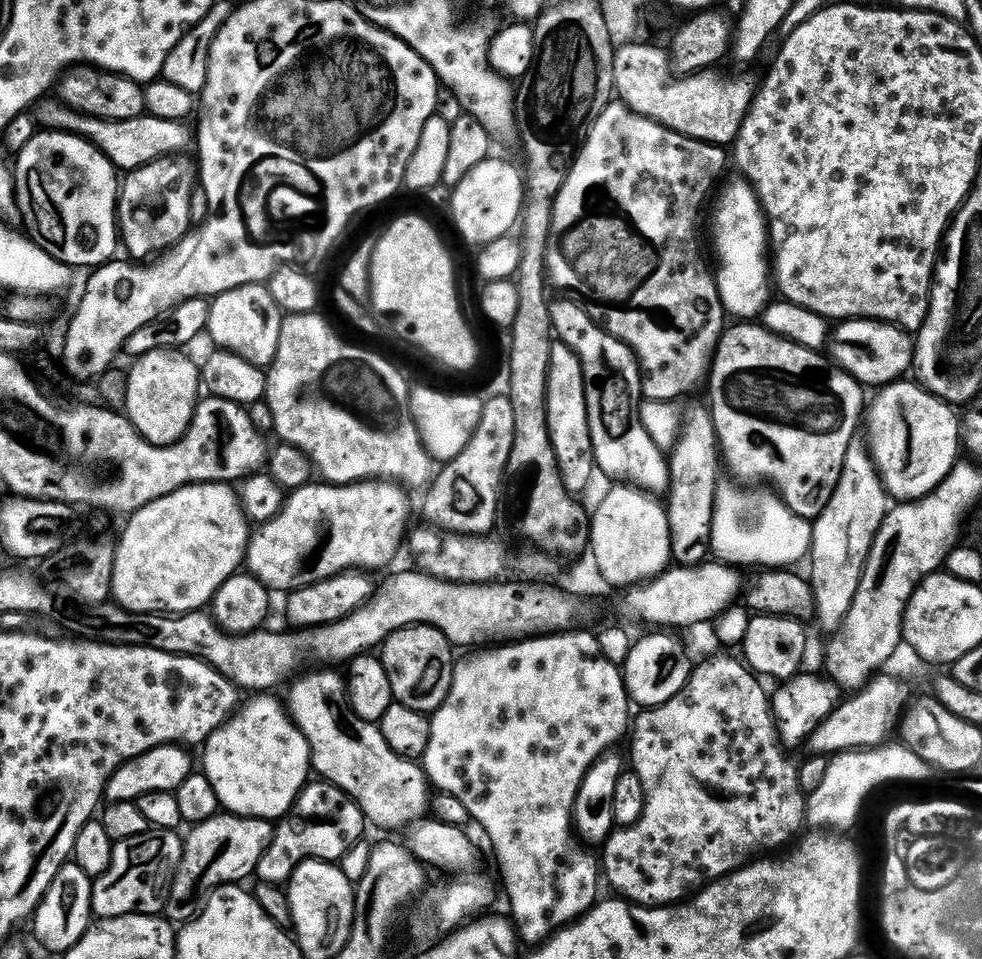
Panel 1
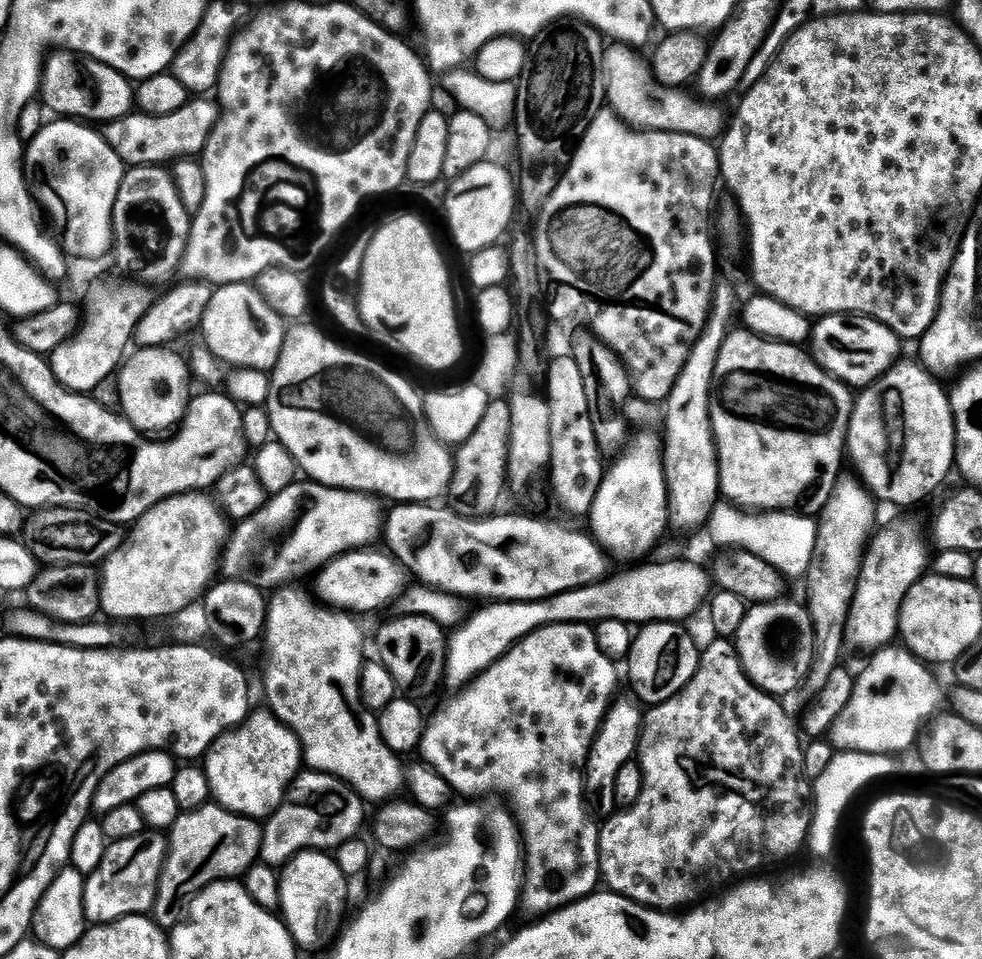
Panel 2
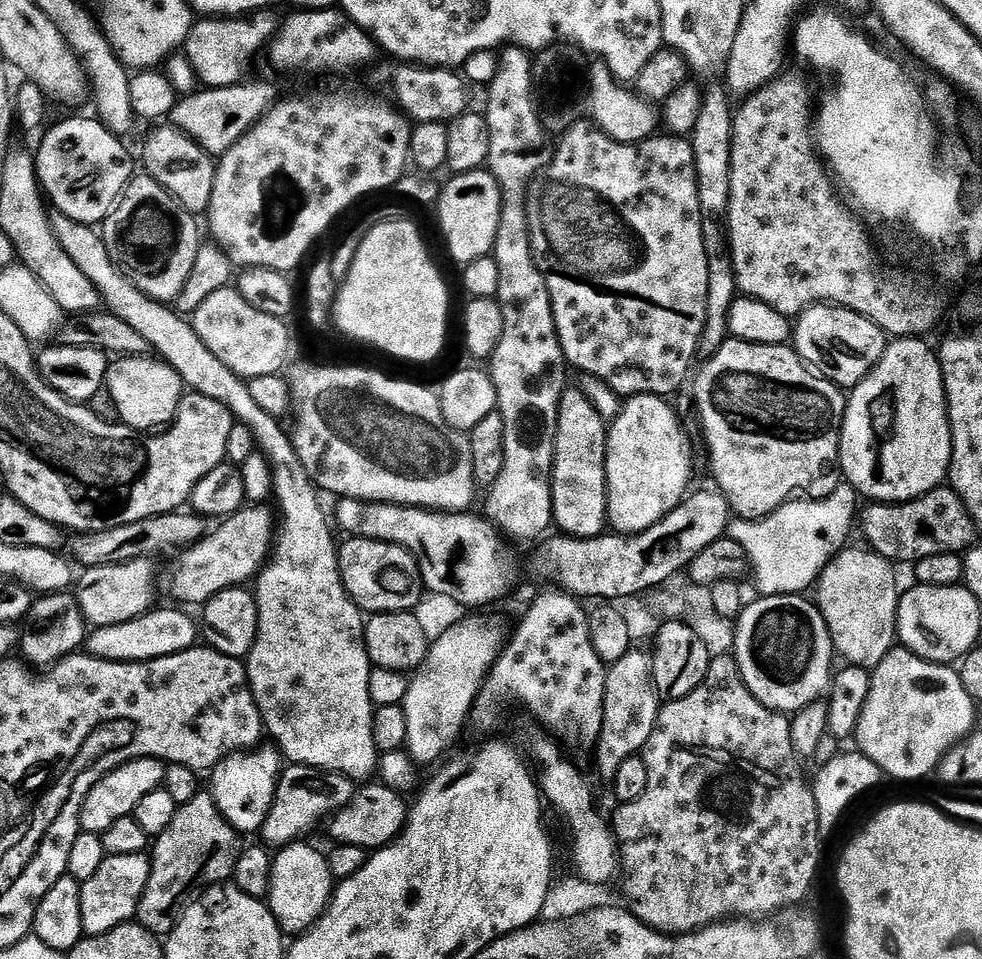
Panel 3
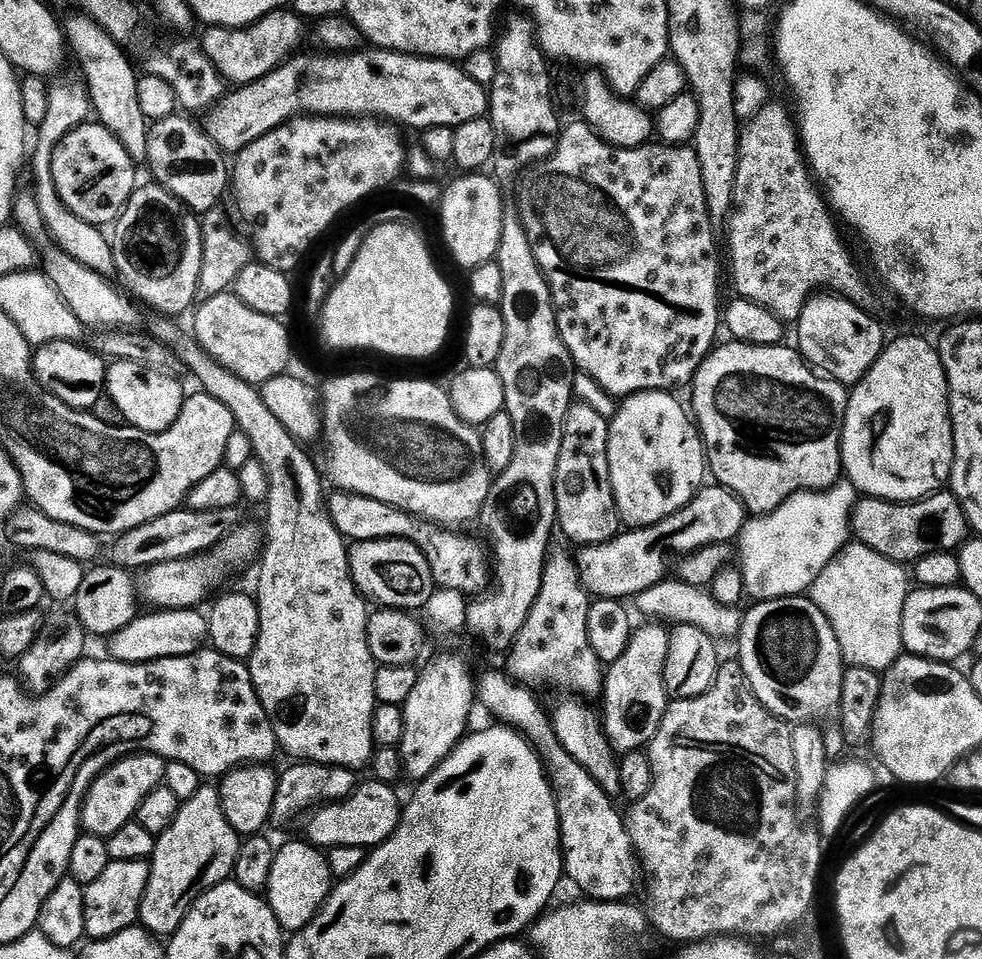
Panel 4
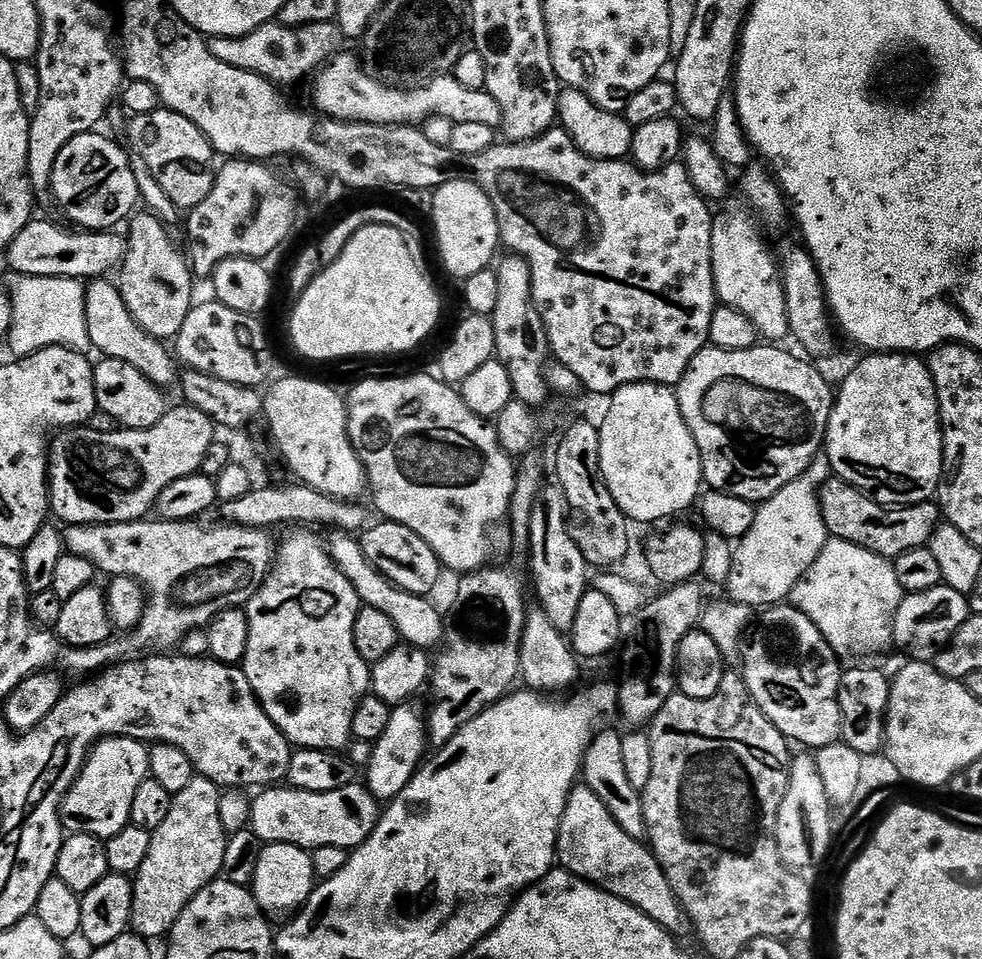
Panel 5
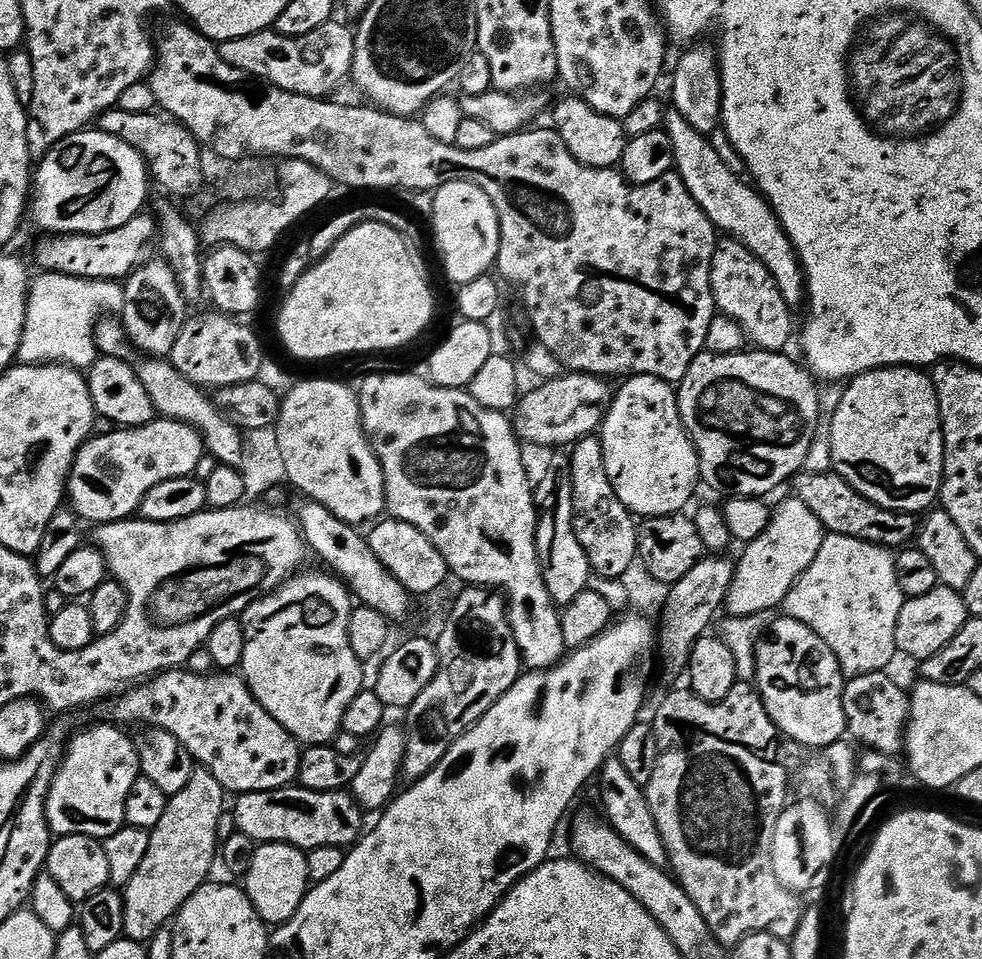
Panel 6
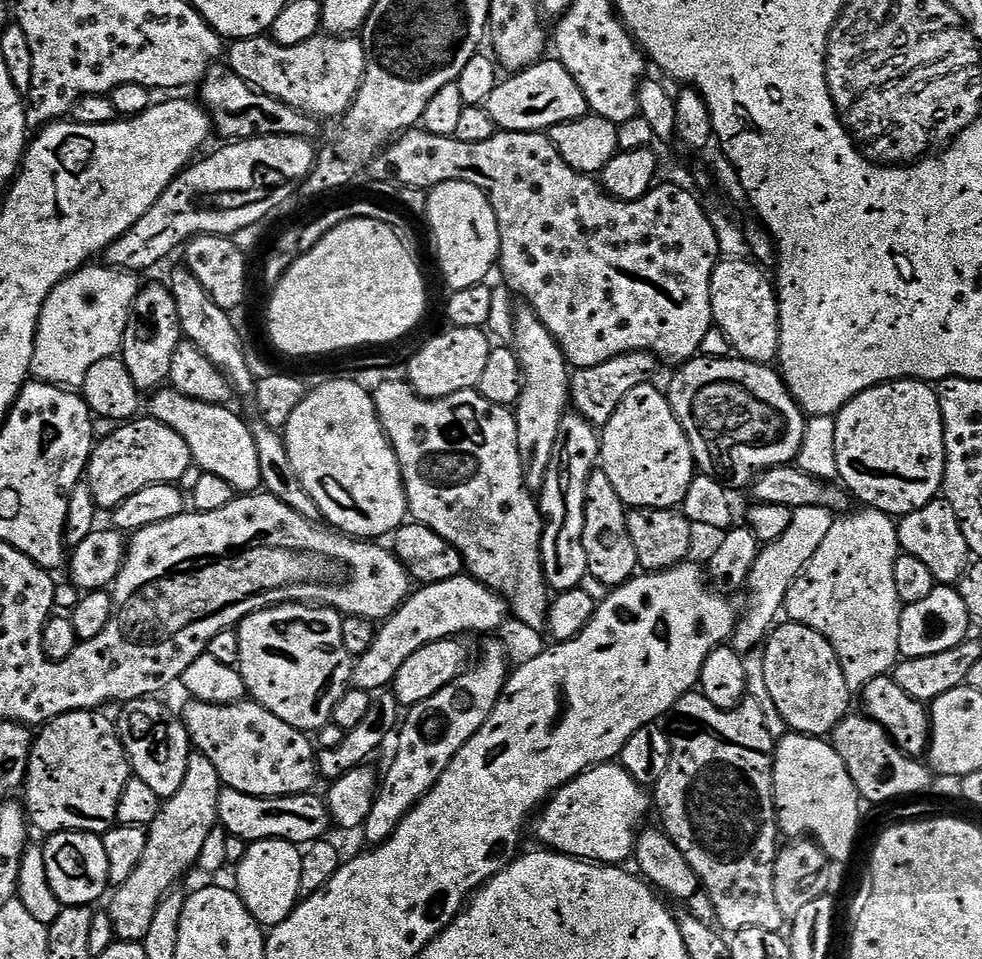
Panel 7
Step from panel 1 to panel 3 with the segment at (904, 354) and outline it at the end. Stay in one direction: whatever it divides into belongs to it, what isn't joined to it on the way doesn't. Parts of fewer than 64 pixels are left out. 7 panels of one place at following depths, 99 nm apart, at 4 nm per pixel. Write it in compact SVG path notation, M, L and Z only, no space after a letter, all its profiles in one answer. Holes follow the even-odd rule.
M813 304L794 324L794 347L801 360L841 390L851 390L872 373L890 340L880 327L849 308Z

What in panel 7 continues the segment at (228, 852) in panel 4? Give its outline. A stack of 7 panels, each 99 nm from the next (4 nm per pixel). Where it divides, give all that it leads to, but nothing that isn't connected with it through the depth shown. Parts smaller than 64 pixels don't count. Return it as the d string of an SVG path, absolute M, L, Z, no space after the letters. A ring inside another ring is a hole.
M189 751L186 778L182 778L178 794L167 797L161 803L158 818L154 818L147 829L148 841L142 862L138 862L134 874L130 874L130 878L126 878L126 882L119 884L111 893L112 905L107 905L106 911L112 917L117 941L143 942L146 934L150 934L150 922L154 922L154 914L164 897L179 885L176 883L191 868L197 867L206 838L218 827L221 787L220 775L218 770L214 770L214 762L210 762L206 754Z

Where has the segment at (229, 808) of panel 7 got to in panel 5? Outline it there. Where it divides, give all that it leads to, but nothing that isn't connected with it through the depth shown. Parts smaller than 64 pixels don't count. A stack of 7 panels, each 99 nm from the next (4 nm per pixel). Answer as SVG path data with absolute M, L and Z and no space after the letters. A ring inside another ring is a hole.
M360 782L346 786L342 790L330 790L329 792L307 792L291 786L268 786L257 796L260 797L250 806L250 828L251 831L260 835L265 845L293 844L309 850L322 846L338 846L355 850L372 837L372 831L379 824L382 815L381 801Z

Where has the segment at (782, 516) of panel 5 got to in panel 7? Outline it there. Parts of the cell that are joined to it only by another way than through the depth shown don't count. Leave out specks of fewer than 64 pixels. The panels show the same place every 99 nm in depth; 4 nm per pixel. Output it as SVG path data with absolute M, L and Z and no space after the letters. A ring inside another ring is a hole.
M824 508L795 509L790 518L790 526L786 526L786 534L782 534L782 538L778 538L773 544L761 547L748 576L748 609L742 612L742 623L734 633L735 639L749 640L752 646L756 646L769 635L770 629L777 623L776 615L781 615L790 586L800 577L800 571L810 562L810 558L814 558L814 550L822 546L822 538L830 534L833 519L833 513Z

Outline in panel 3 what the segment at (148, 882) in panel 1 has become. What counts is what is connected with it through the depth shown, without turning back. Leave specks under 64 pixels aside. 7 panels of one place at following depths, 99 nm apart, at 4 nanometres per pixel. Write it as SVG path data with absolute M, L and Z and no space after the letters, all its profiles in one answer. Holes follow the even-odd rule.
M144 854L105 855L102 866L94 878L83 881L80 889L82 922L88 936L101 936L114 930L120 924L129 923L140 908L148 879L152 873L152 861Z

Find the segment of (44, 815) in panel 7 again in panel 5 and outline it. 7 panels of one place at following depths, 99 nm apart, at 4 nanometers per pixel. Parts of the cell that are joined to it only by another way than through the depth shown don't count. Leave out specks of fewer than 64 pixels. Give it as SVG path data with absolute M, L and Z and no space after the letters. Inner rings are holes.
M114 736L101 740L93 747L88 763L71 792L64 797L63 811L80 823L83 831L107 842L114 834L127 828L132 818L134 796L144 780L149 779L152 758L150 748L143 740L127 740L125 736Z

